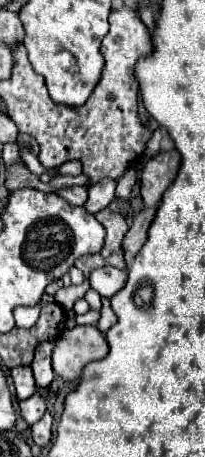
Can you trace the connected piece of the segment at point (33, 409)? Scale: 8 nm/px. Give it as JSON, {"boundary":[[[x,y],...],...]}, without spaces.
{"boundary":[[[39,393],[31,395],[27,401],[19,401],[19,407],[21,407],[23,419],[25,419],[29,425],[37,423],[37,421],[41,419],[41,415],[45,413],[45,409],[47,409],[45,399],[43,399]]]}

